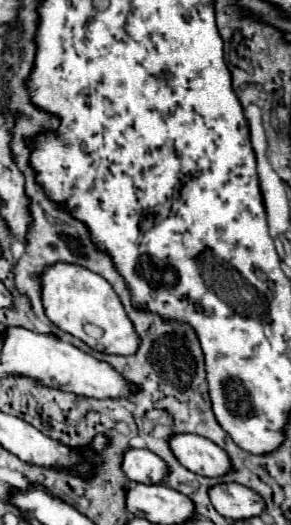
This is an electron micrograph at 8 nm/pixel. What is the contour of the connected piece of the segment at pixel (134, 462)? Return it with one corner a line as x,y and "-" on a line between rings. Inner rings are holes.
130,449
124,455
122,469
126,477
134,483
158,485
168,477
168,465
148,449

